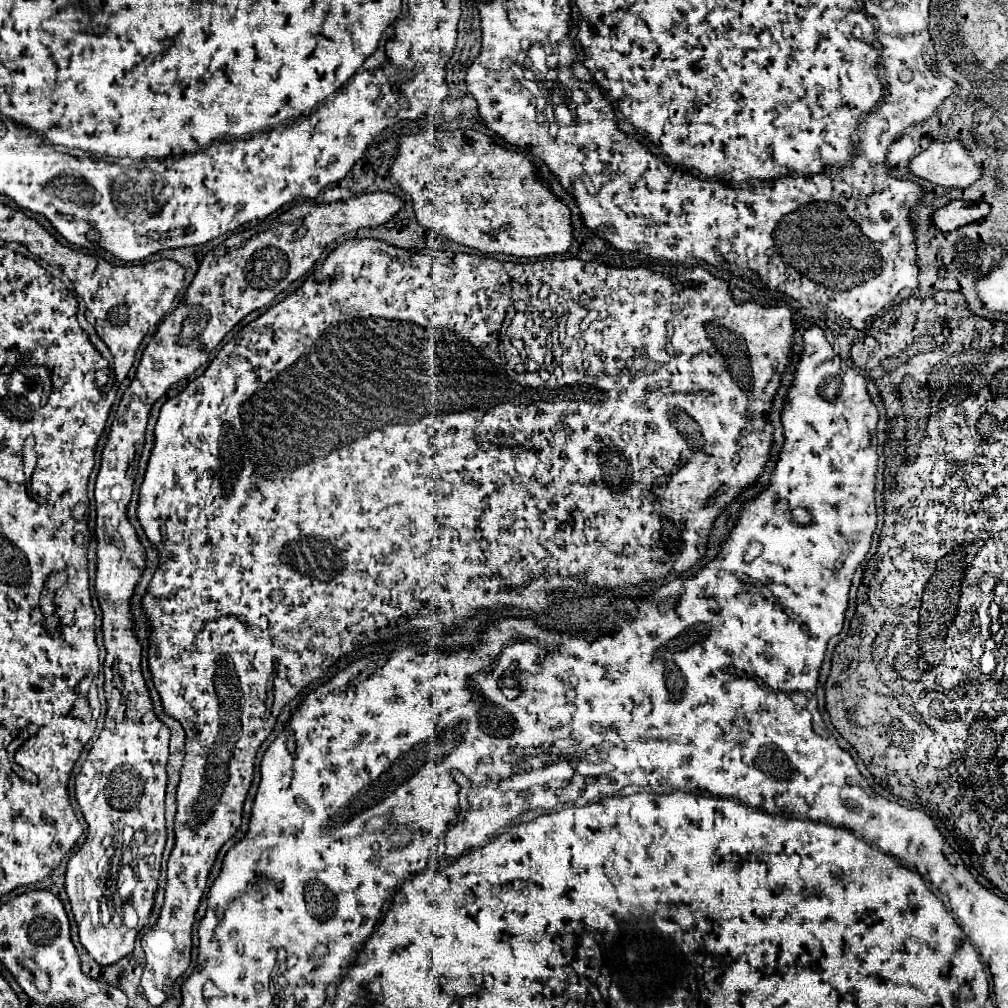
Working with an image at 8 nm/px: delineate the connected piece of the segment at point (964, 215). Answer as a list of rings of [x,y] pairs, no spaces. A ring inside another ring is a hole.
[[[952,200],[944,208],[936,210],[932,216],[932,222],[936,228],[950,232],[954,228],[960,228],[964,224],[976,222],[984,216],[988,216],[990,204],[986,202],[968,202],[968,200]]]

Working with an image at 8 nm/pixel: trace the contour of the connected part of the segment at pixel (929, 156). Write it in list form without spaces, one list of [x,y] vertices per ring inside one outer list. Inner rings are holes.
[[[936,140],[908,166],[916,176],[944,188],[968,188],[982,174],[962,140]]]

